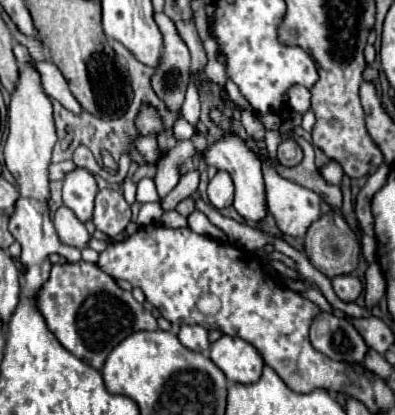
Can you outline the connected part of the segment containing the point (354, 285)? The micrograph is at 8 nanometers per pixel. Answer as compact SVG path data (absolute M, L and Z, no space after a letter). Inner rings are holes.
M346 274L346 276L336 276L332 278L332 286L334 286L334 292L338 294L338 298L342 302L354 302L360 292L362 292L362 284L358 278Z

